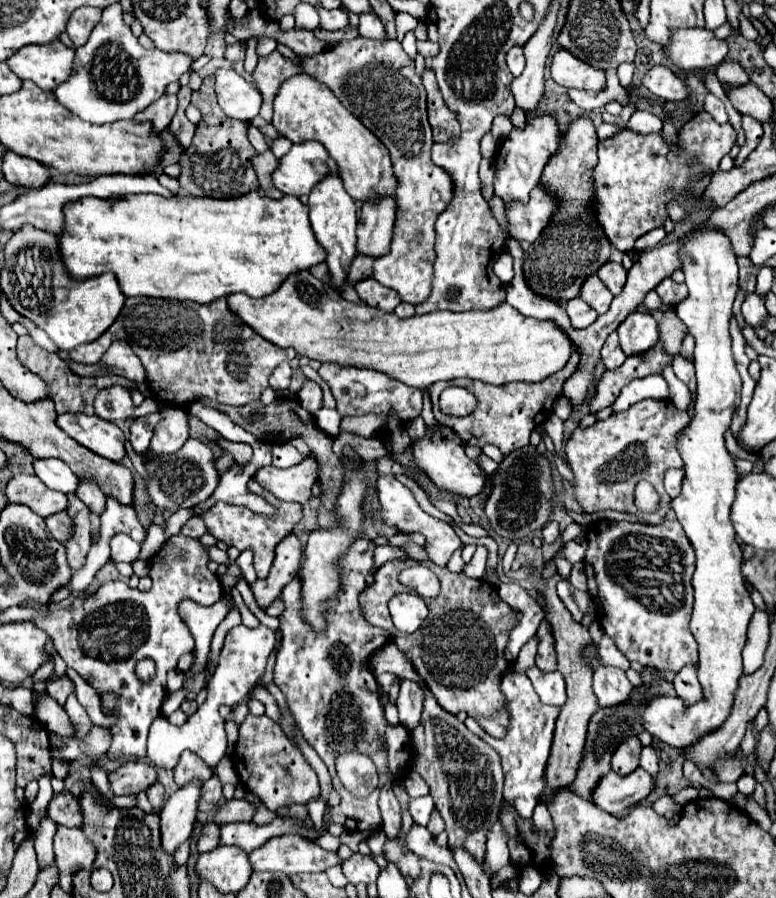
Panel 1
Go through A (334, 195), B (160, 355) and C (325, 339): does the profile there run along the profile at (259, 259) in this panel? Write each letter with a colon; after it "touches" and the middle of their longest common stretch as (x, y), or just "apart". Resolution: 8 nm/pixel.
A: touches (315, 235)
B: touches (176, 299)
C: touches (266, 294)

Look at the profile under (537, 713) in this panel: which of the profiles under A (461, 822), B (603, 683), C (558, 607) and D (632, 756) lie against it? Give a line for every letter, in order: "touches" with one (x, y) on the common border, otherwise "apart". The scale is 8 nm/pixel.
A: touches (495, 750)
B: apart
C: touches (548, 756)
D: apart

